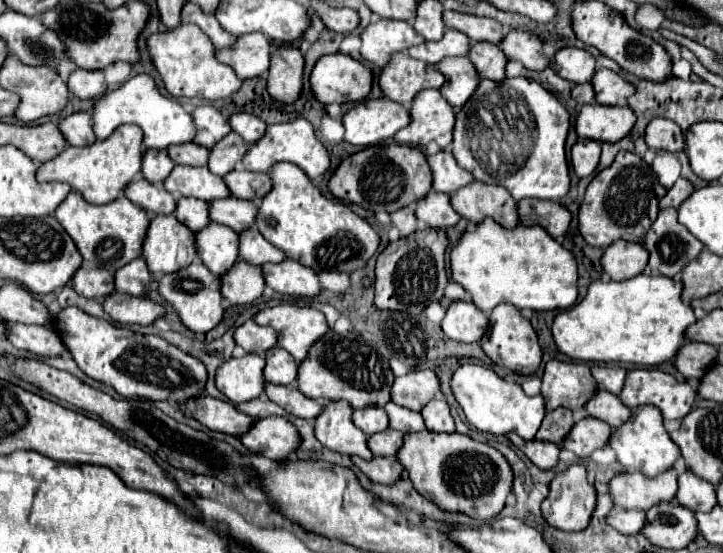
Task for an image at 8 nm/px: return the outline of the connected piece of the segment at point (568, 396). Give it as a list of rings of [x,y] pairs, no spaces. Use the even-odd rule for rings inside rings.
[[[549,361],[543,373],[541,395],[545,399],[545,409],[569,407],[581,409],[589,397],[597,391],[597,383],[589,373],[587,363],[565,363],[565,361]]]

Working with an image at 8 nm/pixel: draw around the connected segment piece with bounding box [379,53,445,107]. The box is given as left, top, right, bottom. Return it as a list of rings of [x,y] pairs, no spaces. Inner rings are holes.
[[[393,53],[389,65],[381,69],[379,87],[381,91],[401,105],[411,105],[411,99],[417,91],[443,85],[445,77],[429,63],[411,59],[407,53]]]

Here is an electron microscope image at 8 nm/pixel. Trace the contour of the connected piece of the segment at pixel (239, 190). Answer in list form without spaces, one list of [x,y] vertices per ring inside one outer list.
[[[233,169],[233,173],[227,173],[223,179],[231,195],[239,199],[255,199],[255,197],[261,199],[271,189],[271,181],[267,173],[251,173],[243,169]]]

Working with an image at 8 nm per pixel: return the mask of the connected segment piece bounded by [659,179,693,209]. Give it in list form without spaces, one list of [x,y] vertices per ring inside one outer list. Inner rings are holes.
[[[677,179],[675,185],[667,191],[667,195],[659,201],[659,209],[667,209],[667,207],[677,209],[691,193],[693,193],[693,185],[687,179]]]

